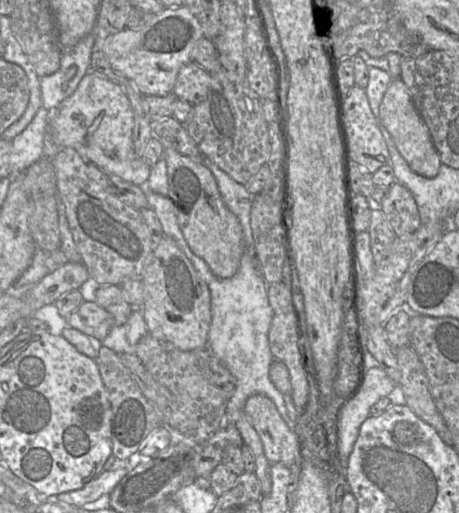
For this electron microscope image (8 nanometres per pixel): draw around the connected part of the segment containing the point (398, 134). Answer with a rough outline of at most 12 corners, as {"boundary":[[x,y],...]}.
{"boundary":[[393,78],[380,117],[416,173],[442,165],[408,87]]}

